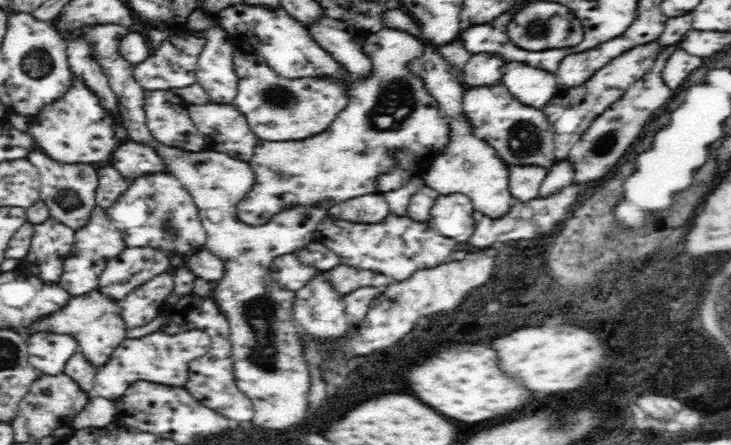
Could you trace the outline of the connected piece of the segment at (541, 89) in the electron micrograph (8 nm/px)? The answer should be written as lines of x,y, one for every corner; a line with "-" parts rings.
504,64
502,68
502,84
516,96
516,98
532,108
542,110
542,106
556,94
558,84
554,74
544,70
530,68
526,64

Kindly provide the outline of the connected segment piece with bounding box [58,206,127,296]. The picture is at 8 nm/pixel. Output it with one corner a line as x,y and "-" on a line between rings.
97,206
90,214
86,226
74,232
74,248
70,250
70,256
64,260
64,270
58,284
71,296
82,296
96,289
100,275
106,268
106,262
116,258
122,250
126,250
126,247
121,231
118,231
110,221
105,209

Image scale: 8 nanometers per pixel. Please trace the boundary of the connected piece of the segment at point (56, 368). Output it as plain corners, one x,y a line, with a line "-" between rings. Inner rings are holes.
34,332
27,336
29,364
42,375
62,374
68,360
79,350
76,337
70,334

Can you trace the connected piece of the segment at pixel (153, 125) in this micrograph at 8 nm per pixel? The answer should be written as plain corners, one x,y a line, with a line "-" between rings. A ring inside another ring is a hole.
145,90
146,126
154,140
188,152
202,150
203,134
194,128
188,102
171,90

